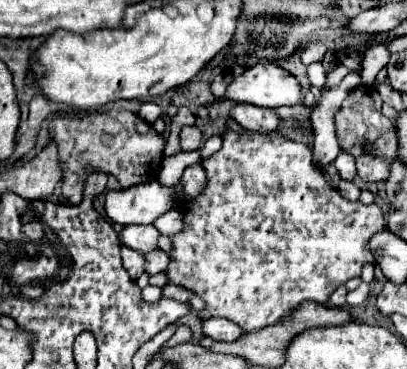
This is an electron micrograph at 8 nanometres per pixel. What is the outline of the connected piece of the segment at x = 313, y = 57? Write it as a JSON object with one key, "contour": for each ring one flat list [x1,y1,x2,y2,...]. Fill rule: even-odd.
{"contour":[[310,41,310,43,306,43,306,47,302,49,302,61,306,63,306,65,310,65,310,63,324,63,324,57,326,57,326,45,322,43,322,41]]}

